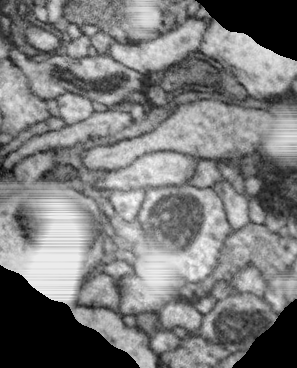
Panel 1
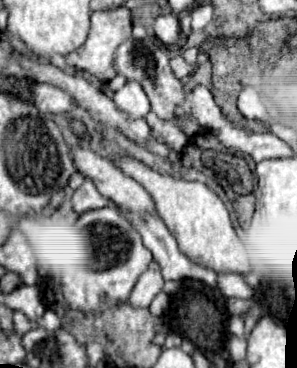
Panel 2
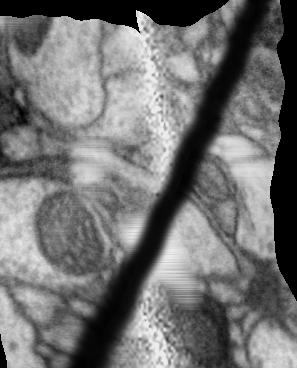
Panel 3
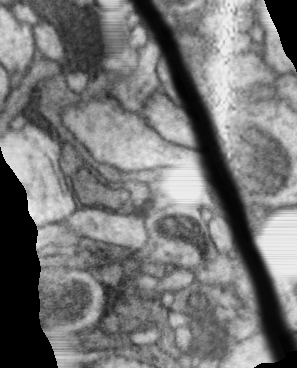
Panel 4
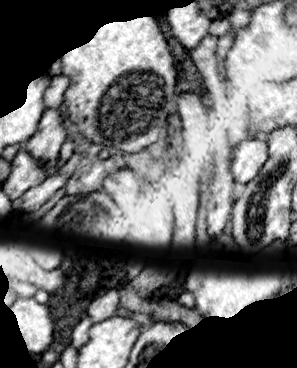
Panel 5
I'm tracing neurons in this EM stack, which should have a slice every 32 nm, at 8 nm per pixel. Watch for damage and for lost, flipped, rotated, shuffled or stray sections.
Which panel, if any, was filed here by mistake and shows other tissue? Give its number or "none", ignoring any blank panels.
none

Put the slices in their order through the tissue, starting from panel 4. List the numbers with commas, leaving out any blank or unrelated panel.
4, 5, 1, 3, 2

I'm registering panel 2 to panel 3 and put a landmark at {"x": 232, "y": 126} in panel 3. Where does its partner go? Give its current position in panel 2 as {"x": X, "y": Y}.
{"x": 266, "y": 125}

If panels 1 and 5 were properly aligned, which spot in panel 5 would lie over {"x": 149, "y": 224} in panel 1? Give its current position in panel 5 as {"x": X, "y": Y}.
{"x": 91, "y": 201}

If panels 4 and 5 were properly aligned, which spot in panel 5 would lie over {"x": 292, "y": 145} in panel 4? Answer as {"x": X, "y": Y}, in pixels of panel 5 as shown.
{"x": 110, "y": 72}

